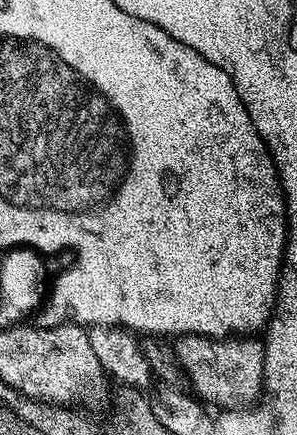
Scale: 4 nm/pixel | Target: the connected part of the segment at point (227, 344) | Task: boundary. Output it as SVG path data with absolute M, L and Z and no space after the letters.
M183 334L172 347L188 386L190 382L189 389L203 403L222 410L241 410L253 407L264 394L266 351L263 343L256 339L254 336L231 336L223 340L206 338L203 334Z

